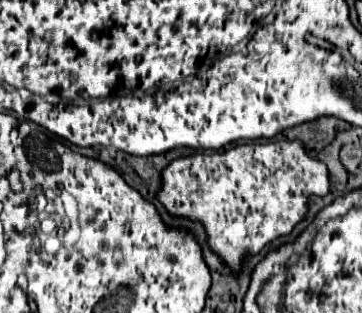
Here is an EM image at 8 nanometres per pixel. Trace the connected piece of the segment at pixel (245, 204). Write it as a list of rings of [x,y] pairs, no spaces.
[[[270,141],[266,145],[236,145],[224,153],[196,153],[172,161],[162,173],[162,189],[158,199],[172,215],[186,215],[202,221],[208,231],[210,249],[218,253],[234,271],[238,271],[242,253],[248,251],[250,255],[256,255],[276,237],[288,235],[306,215],[308,195],[326,195],[328,185],[326,165],[310,157],[300,141]]]

